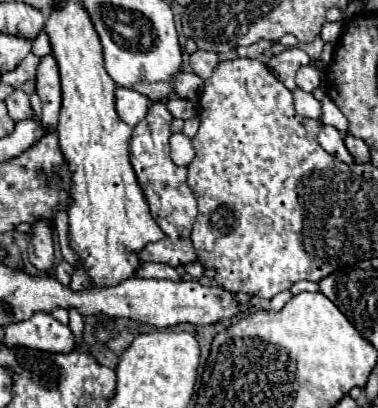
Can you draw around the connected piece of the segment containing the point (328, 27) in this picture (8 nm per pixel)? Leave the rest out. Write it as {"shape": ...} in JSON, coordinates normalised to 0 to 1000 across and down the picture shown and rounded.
{"shape":[[[860,56],[854,76],[849,76],[849,96],[860,105],[886,105],[886,96],[897,96],[902,76],[907,76],[907,56]]]}

